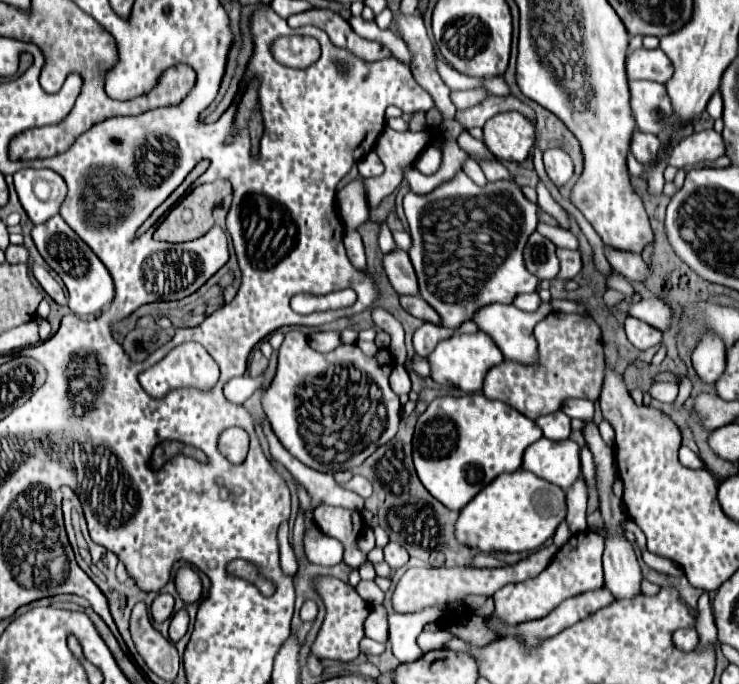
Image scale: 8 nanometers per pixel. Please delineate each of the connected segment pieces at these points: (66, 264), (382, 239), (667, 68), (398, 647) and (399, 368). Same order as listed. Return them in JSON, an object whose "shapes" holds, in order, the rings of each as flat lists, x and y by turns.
{"shapes":[[[53,215,45,223,35,225,31,231,31,237,33,237,41,257,47,261,47,265,63,279,63,283,69,291,69,309,75,315,99,313,101,309,111,305,115,287,113,287,113,279,111,279,107,267,89,249,89,245,61,219,61,215]],[[385,223,381,225,381,231,379,231,379,247,381,247,383,253,389,253,389,251,397,249,397,245,393,241,393,235,391,235,391,231,389,231,389,227]],[[637,49,627,57,627,79,645,79,667,83,673,75,673,65,661,49]],[[427,607,419,613,391,613,389,615,389,643,393,649,393,655,401,663,417,661,423,651,415,643,417,635,423,631,423,627,431,621,441,619,441,607]],[[396,364,389,377,389,383,391,383,391,389,397,393,397,395,407,395,411,391,411,379,409,379,409,373,405,371,403,365]]]}

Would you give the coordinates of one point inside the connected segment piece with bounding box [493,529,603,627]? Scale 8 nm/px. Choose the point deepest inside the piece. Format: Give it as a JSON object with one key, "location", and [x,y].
{"location":[576,568]}

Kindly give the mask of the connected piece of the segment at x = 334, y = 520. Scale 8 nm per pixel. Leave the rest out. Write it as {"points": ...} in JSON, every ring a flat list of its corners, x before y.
{"points":[[321,505,313,511,313,519,315,519,315,525,325,535,335,537,345,545,345,563,359,565,361,561,367,559,367,555,361,553,357,547,357,535,363,529,363,519,357,511,355,511,355,523,353,523,353,511,343,507]]}

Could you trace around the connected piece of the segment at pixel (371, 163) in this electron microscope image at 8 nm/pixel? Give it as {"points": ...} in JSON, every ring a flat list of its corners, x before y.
{"points":[[375,151,367,153,367,155,359,161,359,173,361,173,363,177,367,177,367,179,383,173,383,163,381,163,381,159,377,157]]}

